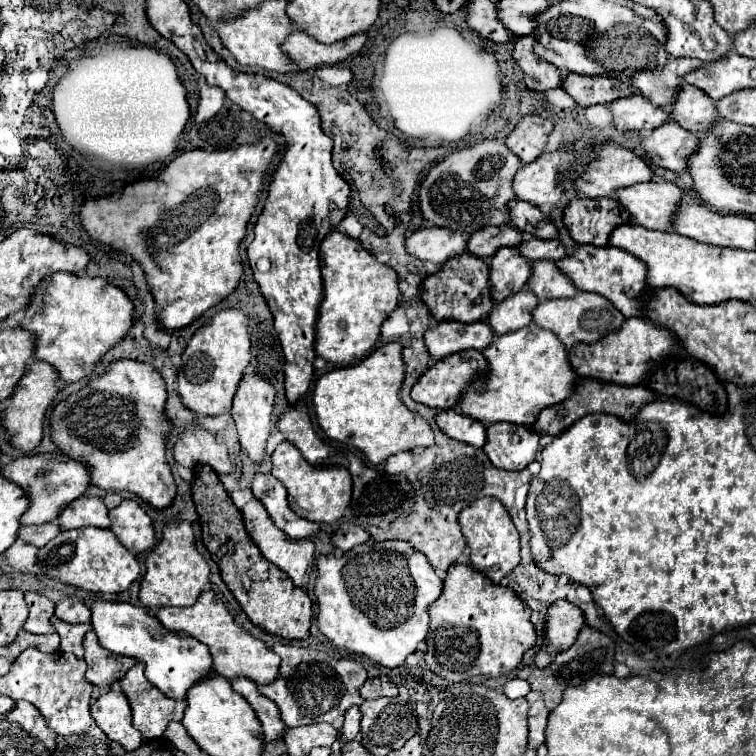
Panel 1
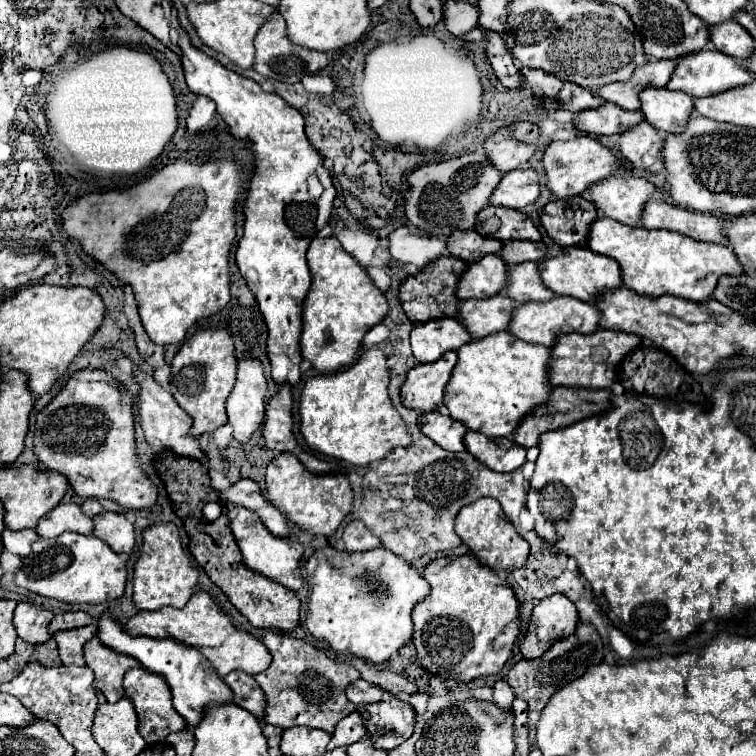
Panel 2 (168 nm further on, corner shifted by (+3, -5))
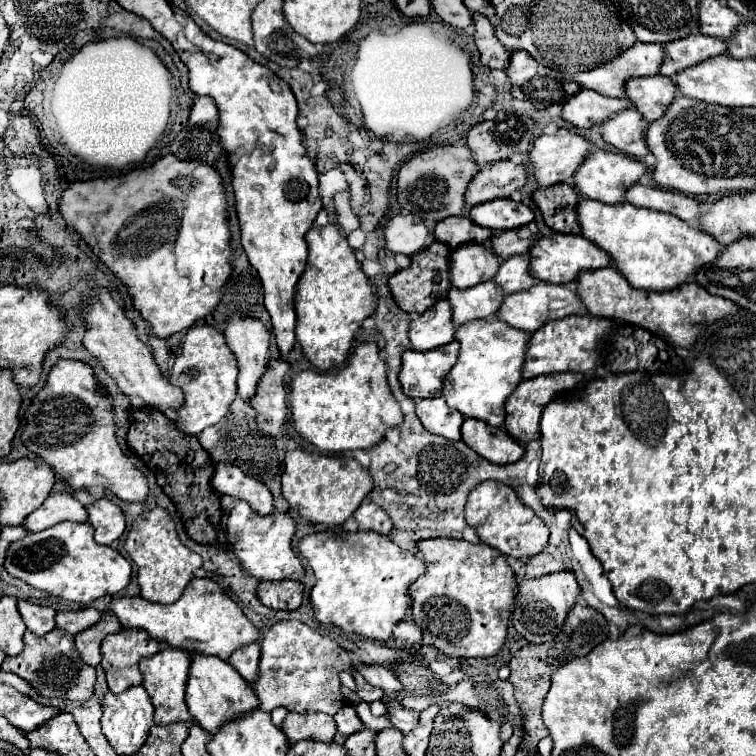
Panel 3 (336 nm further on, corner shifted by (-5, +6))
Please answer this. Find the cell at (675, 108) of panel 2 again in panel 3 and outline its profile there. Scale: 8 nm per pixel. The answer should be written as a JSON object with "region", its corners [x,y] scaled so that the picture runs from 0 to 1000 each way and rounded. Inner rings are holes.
{"region":[[[873,98],[854,103],[836,103],[825,111],[828,127],[836,140],[852,153],[852,159],[870,159],[894,124],[894,111]]]}

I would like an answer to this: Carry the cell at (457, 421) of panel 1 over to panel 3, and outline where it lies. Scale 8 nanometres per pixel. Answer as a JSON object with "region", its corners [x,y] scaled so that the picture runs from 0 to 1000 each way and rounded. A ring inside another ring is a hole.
{"region":[[[585,526],[553,529],[550,550],[566,571],[587,577],[593,582],[608,582],[608,563],[614,558],[614,550],[606,542],[598,542]]]}

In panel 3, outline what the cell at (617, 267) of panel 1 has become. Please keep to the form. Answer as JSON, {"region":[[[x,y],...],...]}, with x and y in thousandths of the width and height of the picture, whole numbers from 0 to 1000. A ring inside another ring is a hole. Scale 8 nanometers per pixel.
{"region":[[[730,307],[730,312],[717,312],[714,317],[709,317],[709,323],[704,323],[698,336],[701,336],[701,354],[698,354],[701,362],[728,376],[751,376],[759,373],[770,357],[791,357],[807,349],[807,341],[791,325],[786,325],[772,312],[762,310]]]}

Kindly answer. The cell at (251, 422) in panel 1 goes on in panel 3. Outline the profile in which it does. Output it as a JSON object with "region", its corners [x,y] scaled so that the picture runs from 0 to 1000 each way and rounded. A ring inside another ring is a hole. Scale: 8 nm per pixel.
{"region":[[[307,415],[299,421],[296,444],[317,487],[315,521],[328,532],[336,524],[339,508],[354,481],[357,442],[344,423]]]}

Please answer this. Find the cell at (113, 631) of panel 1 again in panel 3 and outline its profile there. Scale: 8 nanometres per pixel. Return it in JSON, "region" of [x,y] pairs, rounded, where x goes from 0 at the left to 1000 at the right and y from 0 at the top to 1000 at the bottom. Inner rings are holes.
{"region":[[[257,865],[254,873],[249,910],[246,910],[246,931],[249,931],[249,942],[262,955],[262,960],[267,960],[278,971],[286,971],[286,966],[294,963],[299,955],[325,947],[328,942],[341,937],[339,918],[302,876],[286,868],[265,868],[265,865]]]}

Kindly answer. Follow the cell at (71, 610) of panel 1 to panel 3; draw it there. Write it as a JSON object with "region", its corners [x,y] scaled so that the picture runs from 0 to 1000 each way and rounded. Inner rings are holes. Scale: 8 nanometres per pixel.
{"region":[[[111,804],[103,810],[74,810],[74,831],[82,831],[98,841],[124,828],[132,820],[132,815],[135,812],[122,804]]]}

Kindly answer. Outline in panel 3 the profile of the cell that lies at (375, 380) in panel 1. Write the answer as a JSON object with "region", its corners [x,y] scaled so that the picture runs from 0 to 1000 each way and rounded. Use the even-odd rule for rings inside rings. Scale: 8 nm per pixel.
{"region":[[[492,452],[474,455],[460,479],[439,492],[405,489],[384,505],[386,566],[423,598],[450,601],[460,595],[487,595],[508,579],[508,569],[532,561],[532,545],[511,505],[511,481]]]}

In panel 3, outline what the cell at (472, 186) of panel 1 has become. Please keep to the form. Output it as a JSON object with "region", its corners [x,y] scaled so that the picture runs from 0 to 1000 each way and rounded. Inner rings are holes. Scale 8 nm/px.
{"region":[[[582,193],[563,198],[540,214],[532,217],[526,228],[526,257],[524,265],[532,275],[540,280],[556,286],[558,291],[587,291],[590,286],[608,286],[608,283],[590,283],[590,280],[619,280],[614,270],[614,254],[624,233],[635,225],[635,220],[627,217],[624,204],[616,193]],[[532,230],[553,230],[558,235],[532,235]]]}

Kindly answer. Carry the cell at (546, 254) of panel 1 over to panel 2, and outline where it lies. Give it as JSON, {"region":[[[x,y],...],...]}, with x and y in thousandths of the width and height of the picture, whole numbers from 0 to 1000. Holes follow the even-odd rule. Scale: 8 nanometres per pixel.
{"region":[[[672,319],[664,327],[664,343],[677,353],[693,345],[722,343],[722,324],[706,319]]]}

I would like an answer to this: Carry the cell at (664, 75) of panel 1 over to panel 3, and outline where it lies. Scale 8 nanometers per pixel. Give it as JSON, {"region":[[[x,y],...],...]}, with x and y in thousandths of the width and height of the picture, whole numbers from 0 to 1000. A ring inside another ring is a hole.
{"region":[[[841,56],[831,69],[823,69],[815,79],[783,90],[778,95],[759,98],[757,106],[770,116],[788,119],[791,124],[820,130],[825,127],[825,108],[831,103],[844,103],[847,98],[865,101],[876,85],[878,69],[870,58]]]}

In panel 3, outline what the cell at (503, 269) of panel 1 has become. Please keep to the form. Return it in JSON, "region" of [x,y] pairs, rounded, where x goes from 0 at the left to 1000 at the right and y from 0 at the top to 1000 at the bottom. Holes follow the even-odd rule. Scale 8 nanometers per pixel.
{"region":[[[616,323],[595,333],[595,373],[598,378],[616,384],[635,373],[651,370],[661,344],[640,323]]]}

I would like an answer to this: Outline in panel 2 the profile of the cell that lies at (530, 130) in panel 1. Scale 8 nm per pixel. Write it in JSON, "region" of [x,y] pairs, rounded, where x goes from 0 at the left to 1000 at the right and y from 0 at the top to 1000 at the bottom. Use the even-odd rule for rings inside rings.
{"region":[[[701,160],[677,163],[656,173],[640,189],[640,197],[651,218],[664,229],[672,229],[701,213],[701,208],[709,202],[712,179],[714,176],[709,163],[701,163]]]}

